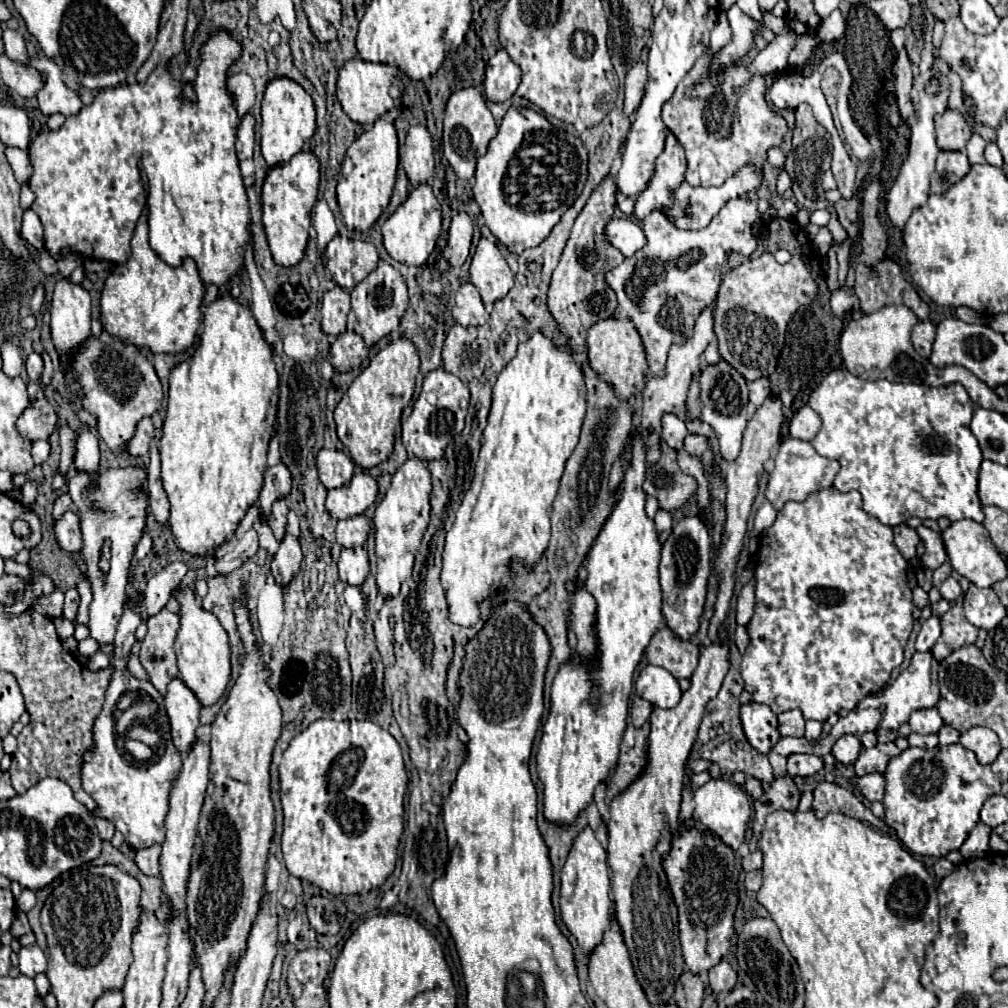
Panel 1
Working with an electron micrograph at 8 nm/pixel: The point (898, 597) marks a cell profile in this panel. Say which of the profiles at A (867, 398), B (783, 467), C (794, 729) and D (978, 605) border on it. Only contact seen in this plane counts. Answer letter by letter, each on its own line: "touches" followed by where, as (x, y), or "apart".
A: touches (862, 504)
B: touches (806, 497)
C: touches (796, 709)
D: apart

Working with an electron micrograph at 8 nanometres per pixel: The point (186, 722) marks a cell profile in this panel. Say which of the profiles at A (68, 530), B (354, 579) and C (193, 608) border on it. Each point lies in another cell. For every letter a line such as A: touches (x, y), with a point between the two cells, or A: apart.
A: apart
B: apart
C: touches (190, 689)

